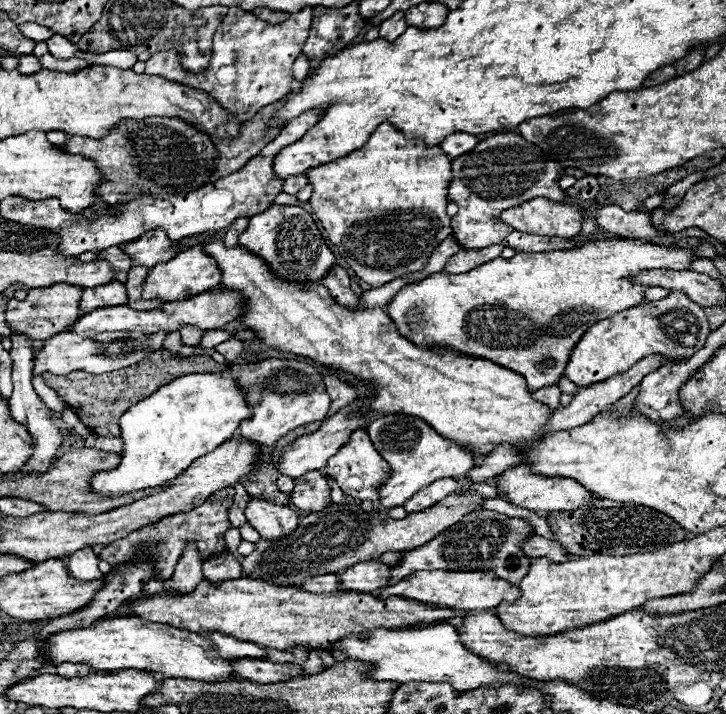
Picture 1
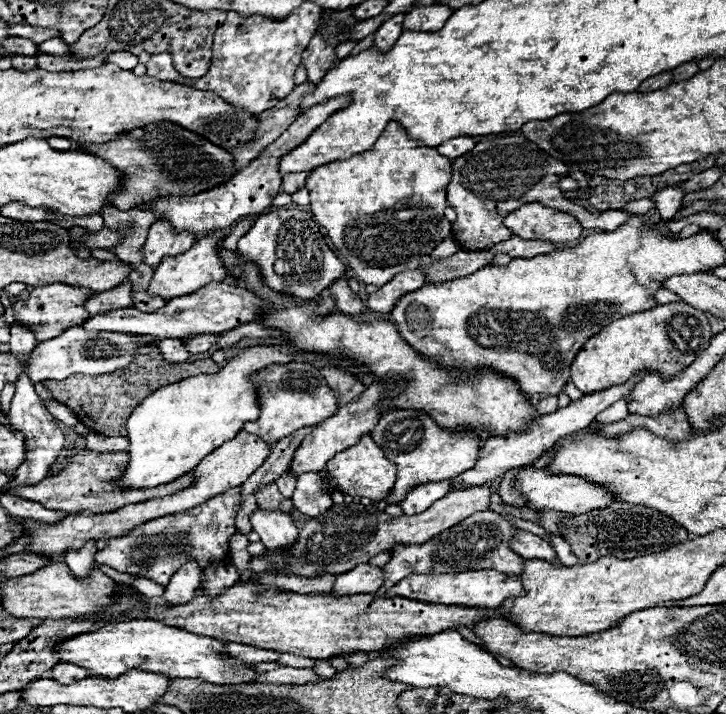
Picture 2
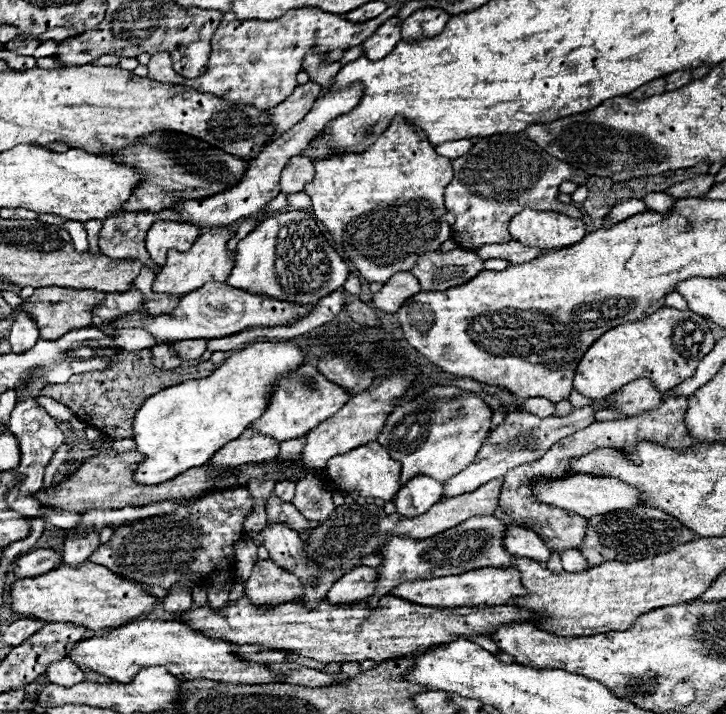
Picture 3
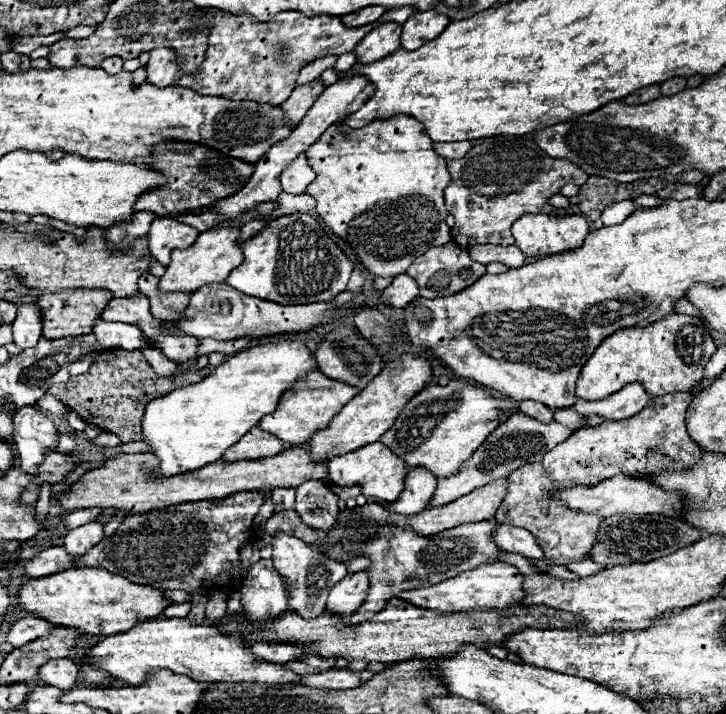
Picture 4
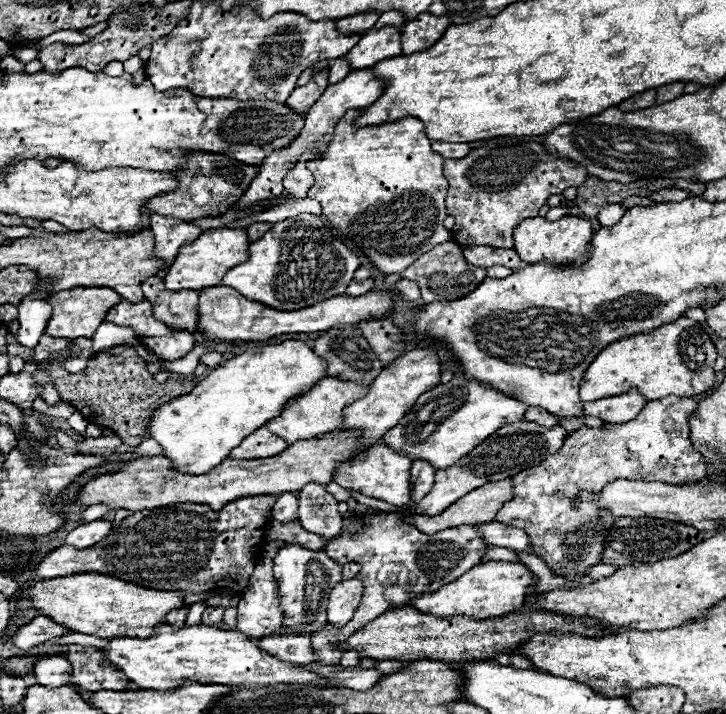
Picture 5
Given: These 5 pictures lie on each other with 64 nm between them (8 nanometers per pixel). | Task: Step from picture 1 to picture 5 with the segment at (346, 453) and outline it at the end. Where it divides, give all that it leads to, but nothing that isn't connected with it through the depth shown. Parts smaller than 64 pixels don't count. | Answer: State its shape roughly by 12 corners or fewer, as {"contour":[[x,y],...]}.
{"contour":[[384,444],[340,462],[334,482],[402,506],[410,464]]}

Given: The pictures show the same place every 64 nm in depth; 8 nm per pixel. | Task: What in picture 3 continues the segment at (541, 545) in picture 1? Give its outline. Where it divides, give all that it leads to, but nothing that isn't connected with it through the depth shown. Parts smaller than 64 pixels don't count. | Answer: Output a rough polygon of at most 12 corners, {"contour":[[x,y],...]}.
{"contour":[[508,526],[504,546],[514,556],[550,560],[548,546],[528,528]]}

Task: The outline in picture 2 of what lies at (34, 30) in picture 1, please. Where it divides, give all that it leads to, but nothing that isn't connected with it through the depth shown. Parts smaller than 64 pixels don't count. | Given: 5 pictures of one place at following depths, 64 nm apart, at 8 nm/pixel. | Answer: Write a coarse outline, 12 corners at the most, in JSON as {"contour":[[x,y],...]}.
{"contour":[[22,24],[8,30],[10,36],[42,44],[60,36],[56,30],[36,28]]}

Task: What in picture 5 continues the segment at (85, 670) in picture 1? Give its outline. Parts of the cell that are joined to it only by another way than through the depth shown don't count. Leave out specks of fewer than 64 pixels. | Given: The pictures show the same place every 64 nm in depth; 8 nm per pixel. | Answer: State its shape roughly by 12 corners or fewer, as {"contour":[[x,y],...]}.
{"contour":[[62,656],[44,658],[34,668],[38,684],[68,686],[72,666]]}

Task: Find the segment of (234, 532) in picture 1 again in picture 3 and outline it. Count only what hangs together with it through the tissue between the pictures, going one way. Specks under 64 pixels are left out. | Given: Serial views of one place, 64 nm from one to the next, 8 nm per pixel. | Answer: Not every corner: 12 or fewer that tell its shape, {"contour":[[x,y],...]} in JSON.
{"contour":[[250,538],[234,544],[238,580],[246,580],[258,560]]}

